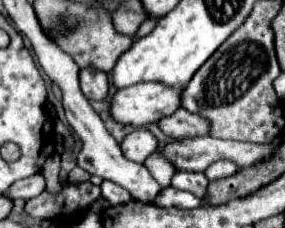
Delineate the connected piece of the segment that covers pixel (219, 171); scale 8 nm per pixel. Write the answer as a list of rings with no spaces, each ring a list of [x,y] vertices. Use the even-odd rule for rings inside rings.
[[[220,160],[220,162],[212,162],[208,168],[206,168],[206,178],[212,180],[212,178],[222,178],[222,176],[228,176],[228,174],[234,174],[238,170],[238,164],[230,162],[230,160]]]

